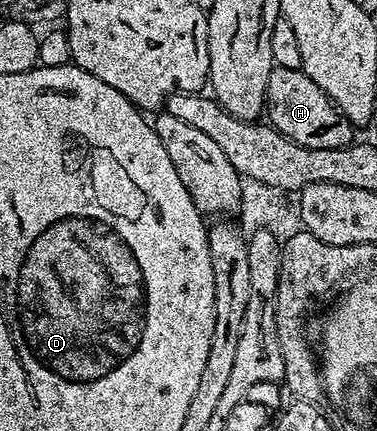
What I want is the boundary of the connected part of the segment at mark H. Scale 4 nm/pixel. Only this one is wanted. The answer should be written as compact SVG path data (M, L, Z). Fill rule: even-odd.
M273 66L266 85L264 102L266 104L266 119L270 126L290 141L294 141L298 145L306 145L306 149L338 149L347 147L349 143L353 142L353 124L341 116L332 102L322 93L322 89L318 89L318 85L314 85L314 81L310 81L310 77L303 69L295 71Z

